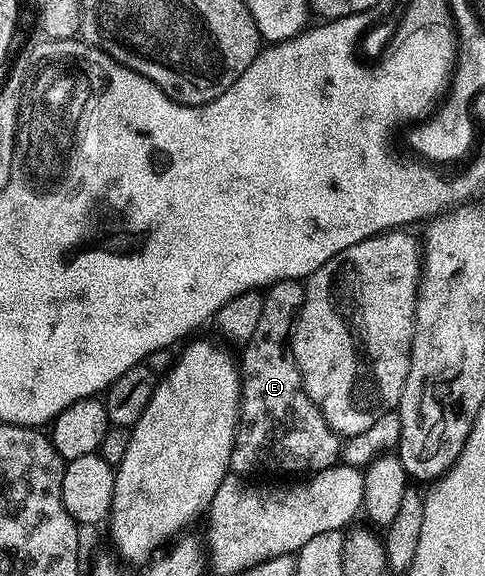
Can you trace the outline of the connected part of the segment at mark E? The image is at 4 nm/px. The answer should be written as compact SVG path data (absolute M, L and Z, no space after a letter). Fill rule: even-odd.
M284 279L269 284L264 292L263 314L255 328L251 341L243 348L245 356L239 359L241 376L241 410L237 417L237 432L233 438L230 468L242 477L252 476L252 471L323 471L338 466L342 458L342 440L336 431L327 425L323 413L311 401L301 383L299 365L293 356L291 336L293 322L296 321L305 300L305 283L299 279Z

